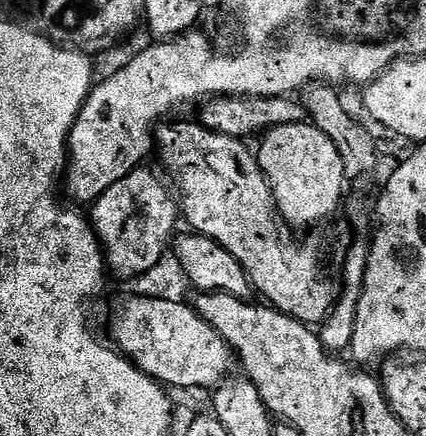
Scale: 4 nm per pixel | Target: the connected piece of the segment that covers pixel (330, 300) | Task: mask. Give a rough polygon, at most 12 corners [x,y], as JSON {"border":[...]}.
{"border":[[200,122],[157,129],[185,223],[239,260],[269,307],[321,325],[349,223],[310,244],[257,155]]}

